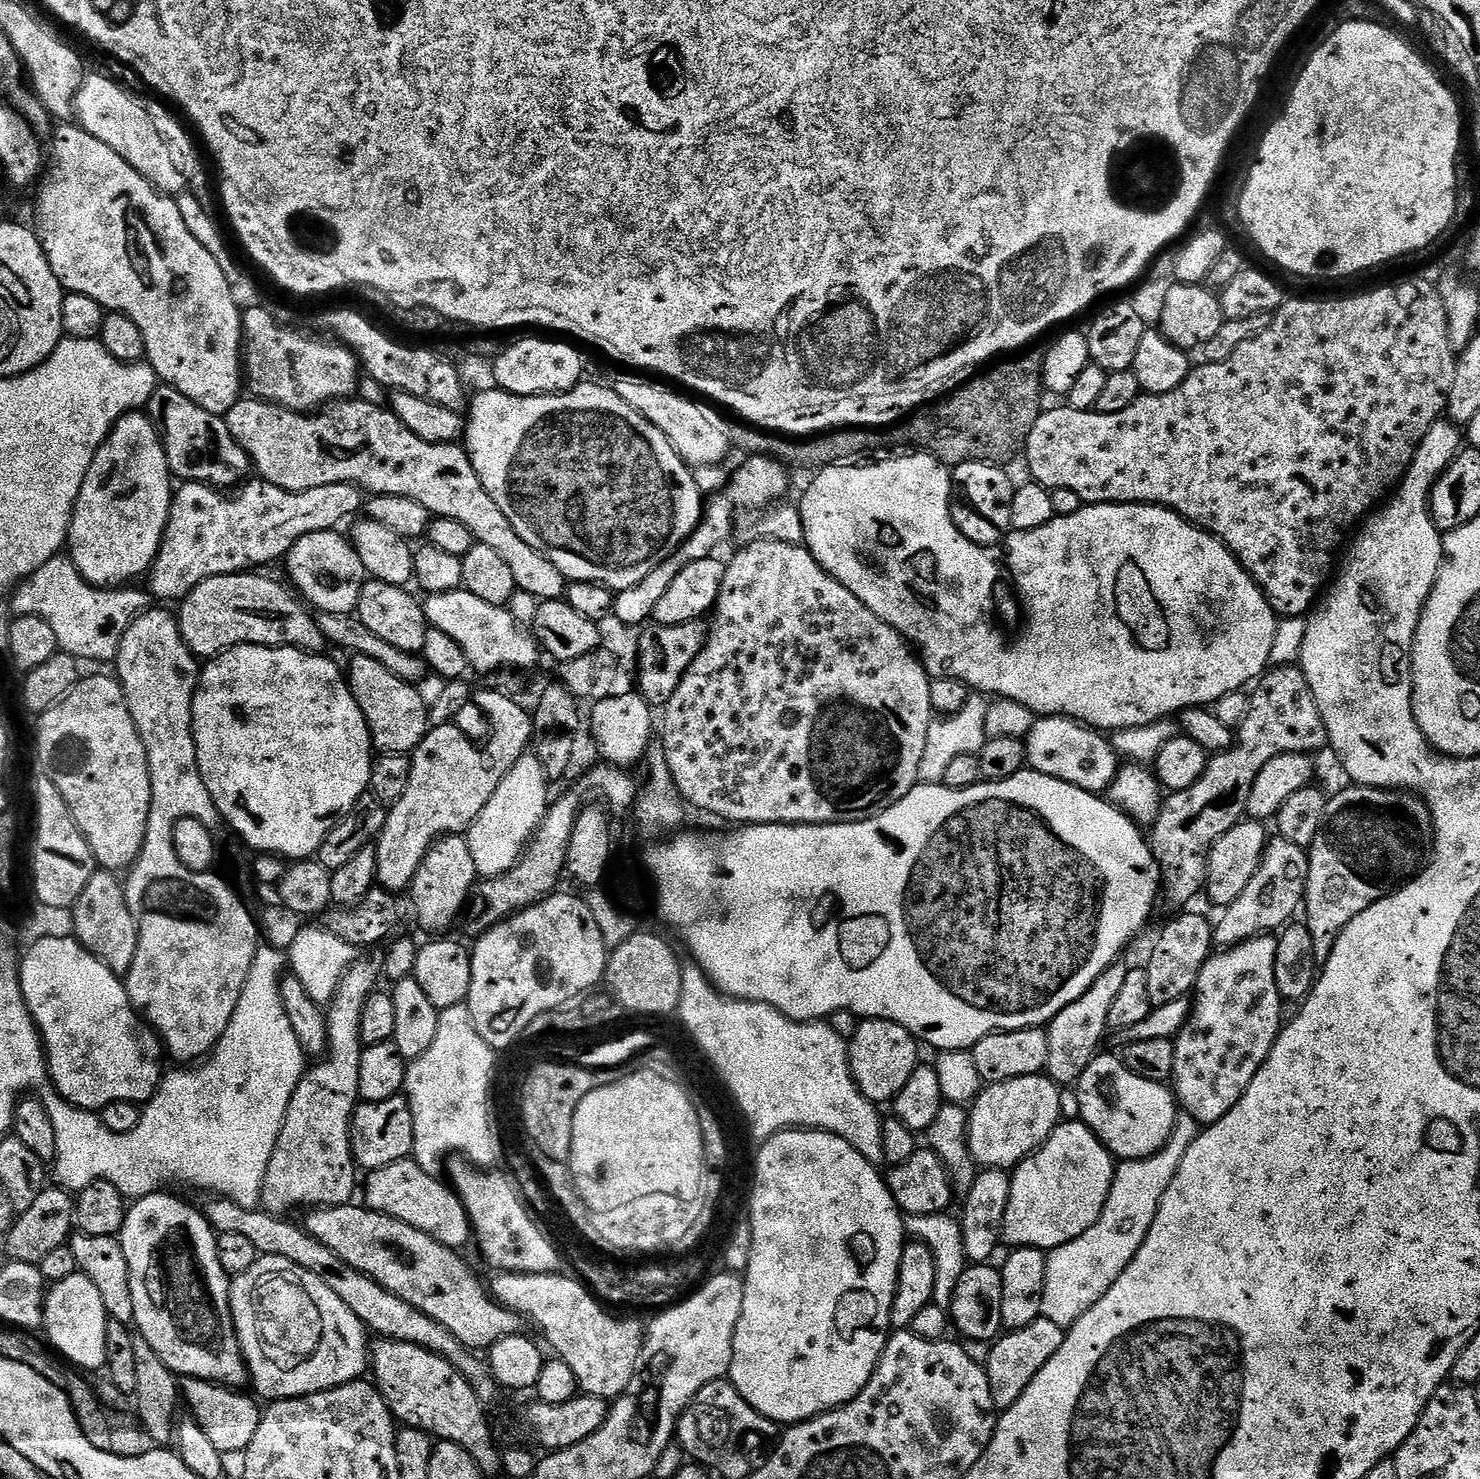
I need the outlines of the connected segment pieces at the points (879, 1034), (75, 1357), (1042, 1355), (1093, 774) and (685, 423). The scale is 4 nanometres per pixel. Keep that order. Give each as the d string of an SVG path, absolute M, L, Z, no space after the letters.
M861 1019L854 1038L847 1041L847 1046L848 1065L852 1067L854 1082L867 1100L877 1106L887 1105L896 1097L922 1060L921 1045L916 1037L893 1020Z
M83 1274L66 1278L62 1282L51 1285L44 1301L43 1331L48 1331L48 1340L68 1360L73 1360L80 1368L105 1367L106 1326L108 1311L102 1306L102 1294L98 1294L98 1286L90 1282Z
M1041 1315L1028 1326L1005 1331L991 1345L986 1371L990 1382L990 1394L997 1409L1003 1410L1018 1402L1026 1386L1034 1382L1038 1370L1042 1370L1042 1366L1046 1366L1046 1362L1050 1362L1050 1358L1054 1358L1054 1354L1058 1352L1064 1341L1064 1333L1065 1329L1054 1326L1054 1322Z
M1041 716L1026 737L1026 764L1031 771L1058 778L1070 786L1104 794L1116 777L1118 757L1112 749L1111 739L1097 729L1068 716Z
M620 380L614 384L618 398L622 402L629 404L642 418L646 418L674 446L674 450L683 458L684 463L692 468L702 466L723 465L724 459L728 456L730 441L727 431L723 427L719 428L698 405L692 400L687 400L684 396L679 396L676 392L671 392L668 388L663 388L660 384L647 384L644 380Z

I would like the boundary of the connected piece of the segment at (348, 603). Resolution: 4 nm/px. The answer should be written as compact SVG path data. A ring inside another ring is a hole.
M336 530L306 534L286 557L288 576L296 583L295 591L317 613L353 614L358 606L358 598L362 594L362 586L366 579L362 558L358 558L351 543L345 537L343 540L340 534Z

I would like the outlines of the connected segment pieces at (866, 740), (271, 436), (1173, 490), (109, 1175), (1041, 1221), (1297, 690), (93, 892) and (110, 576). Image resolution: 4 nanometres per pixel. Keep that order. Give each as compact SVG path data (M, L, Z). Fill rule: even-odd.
M753 539L753 544L748 544L733 560L727 561L726 579L722 581L722 594L718 594L718 602L710 613L710 627L708 637L704 643L704 648L697 654L690 666L686 670L684 677L678 682L678 688L674 690L674 698L664 705L662 715L664 715L664 725L659 725L658 740L663 745L666 754L666 765L673 775L674 785L680 791L681 797L688 806L697 808L700 812L709 812L712 816L721 816L724 820L729 820L732 826L747 826L750 824L855 824L857 820L868 820L871 816L882 814L890 806L894 806L912 788L915 788L920 775L918 774L918 762L922 762L922 750L926 750L926 734L930 730L934 719L934 709L930 702L930 686L932 680L924 665L920 663L917 653L913 651L907 640L901 636L898 630L886 626L870 606L858 602L842 582L838 582L824 569L808 551L807 547L799 544L787 544L777 540Z
M241 398L226 413L226 419L230 434L238 446L242 446L259 479L291 492L314 490L314 486L330 486L330 482L346 482L374 496L390 494L414 498L414 502L426 506L433 517L454 518L454 522L462 522L462 526L470 530L475 543L490 546L510 566L519 591L533 595L538 601L558 600L565 595L566 578L558 566L534 550L534 546L527 544L518 530L510 526L510 518L506 518L506 514L498 510L498 502L486 494L486 486L482 486L467 451L459 443L422 442L422 438L414 435L387 407L379 408L359 398L334 400L311 414L291 412L289 408L267 404L265 400Z
M1404 280L1401 284L1376 288L1373 292L1348 296L1345 300L1288 298L1275 312L1270 326L1266 326L1262 334L1250 342L1242 342L1242 346L1238 346L1238 350L1234 350L1226 362L1204 362L1201 368L1193 367L1182 386L1170 390L1170 394L1141 394L1134 406L1126 406L1126 410L1118 414L1102 414L1095 410L1083 412L1067 406L1052 408L1049 412L1048 409L1041 411L1038 422L1034 422L1034 430L1030 430L1026 445L1028 472L1032 475L1029 477L1049 490L1074 490L1074 494L1078 494L1085 505L1158 504L1176 512L1211 536L1217 536L1235 554L1236 561L1264 591L1264 597L1270 602L1277 617L1300 618L1317 603L1325 587L1324 575L1328 571L1331 573L1334 568L1332 555L1336 551L1339 553L1345 543L1344 531L1351 524L1359 525L1399 485L1422 438L1426 438L1426 430L1430 430L1430 426L1445 415L1450 386L1454 386L1457 359L1458 354L1450 346L1446 306L1442 306L1440 290L1435 283Z
M271 946L257 947L254 954L254 962L252 969L248 975L246 986L242 990L242 998L238 998L238 1006L234 1010L234 1018L230 1018L230 1026L226 1026L226 1034L222 1034L222 1038L218 1041L210 1058L203 1062L197 1063L195 1066L180 1066L177 1072L172 1072L163 1077L160 1086L156 1090L154 1097L154 1105L156 1104L156 1120L148 1120L141 1118L138 1126L134 1130L130 1130L126 1134L114 1134L114 1130L108 1130L99 1115L95 1111L86 1108L76 1108L72 1104L66 1103L62 1097L57 1096L55 1091L48 1090L48 1093L42 1096L46 1110L50 1114L50 1122L54 1122L54 1134L58 1138L58 1146L56 1147L56 1159L54 1161L54 1180L59 1187L67 1188L69 1192L78 1194L82 1190L86 1190L86 1186L90 1186L99 1180L110 1182L114 1186L118 1186L118 1190L129 1201L135 1202L150 1196L153 1192L159 1192L171 1180L177 1180L180 1184L189 1184L192 1188L201 1188L204 1192L212 1192L213 1197L227 1196L243 1208L255 1209L260 1204L260 1191L262 1190L262 1182L266 1178L266 1166L270 1166L270 1154L274 1154L274 1146L278 1142L278 1134L282 1130L282 1122L286 1118L286 1110L290 1106L290 1098L294 1094L294 1090L298 1086L298 1082L303 1078L306 1071L306 1053L302 1046L298 1046L298 1038L294 1038L294 1026L290 1026L290 1018L286 1018L286 1006L282 1002L282 994L280 993L280 981L286 972L286 956L281 949Z
M1083 1122L1075 1123L1057 1124L1053 1132L1045 1138L1044 1143L1021 1164L1016 1165L1011 1173L1010 1202L1006 1206L1002 1237L1005 1245L1008 1244L1012 1248L1051 1250L1066 1242L1074 1242L1074 1238L1086 1234L1086 1230L1090 1230L1090 1226L1098 1222L1106 1206L1106 1198L1110 1194L1110 1186L1116 1173L1114 1157Z
M1296 664L1269 667L1251 689L1248 713L1235 729L1232 747L1209 759L1202 778L1194 786L1171 793L1161 803L1158 818L1150 826L1152 853L1160 868L1163 903L1165 900L1176 908L1172 910L1184 910L1199 892L1201 895L1205 891L1212 845L1245 819L1254 778L1258 778L1258 770L1270 758L1278 758L1284 752L1316 754L1319 748L1328 747L1326 722L1322 722L1318 702L1314 702L1304 671Z
M97 870L90 882L86 882L86 890L77 898L70 915L71 931L83 948L94 954L94 958L102 961L117 976L127 976L138 950L138 930L134 926L130 906L126 906L121 877L115 872Z
M143 411L126 413L94 454L94 462L90 462L90 470L86 470L86 482L82 482L78 502L72 511L66 548L86 583L96 588L119 588L139 581L136 579L140 575L151 573L160 555L173 491L174 477L168 468L164 441L156 431L156 425Z

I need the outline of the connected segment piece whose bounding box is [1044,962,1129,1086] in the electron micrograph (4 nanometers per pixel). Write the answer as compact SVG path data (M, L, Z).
M1124 962L1112 964L1102 974L1098 974L1098 978L1094 978L1094 986L1090 986L1082 998L1070 1002L1070 1006L1066 1006L1048 1021L1048 1053L1044 1072L1049 1080L1061 1086L1072 1086L1082 1078L1086 1066L1090 1066L1090 1062L1101 1051L1100 1043L1103 1042L1104 1035L1109 1035L1110 1009L1124 984L1128 969L1129 965Z

